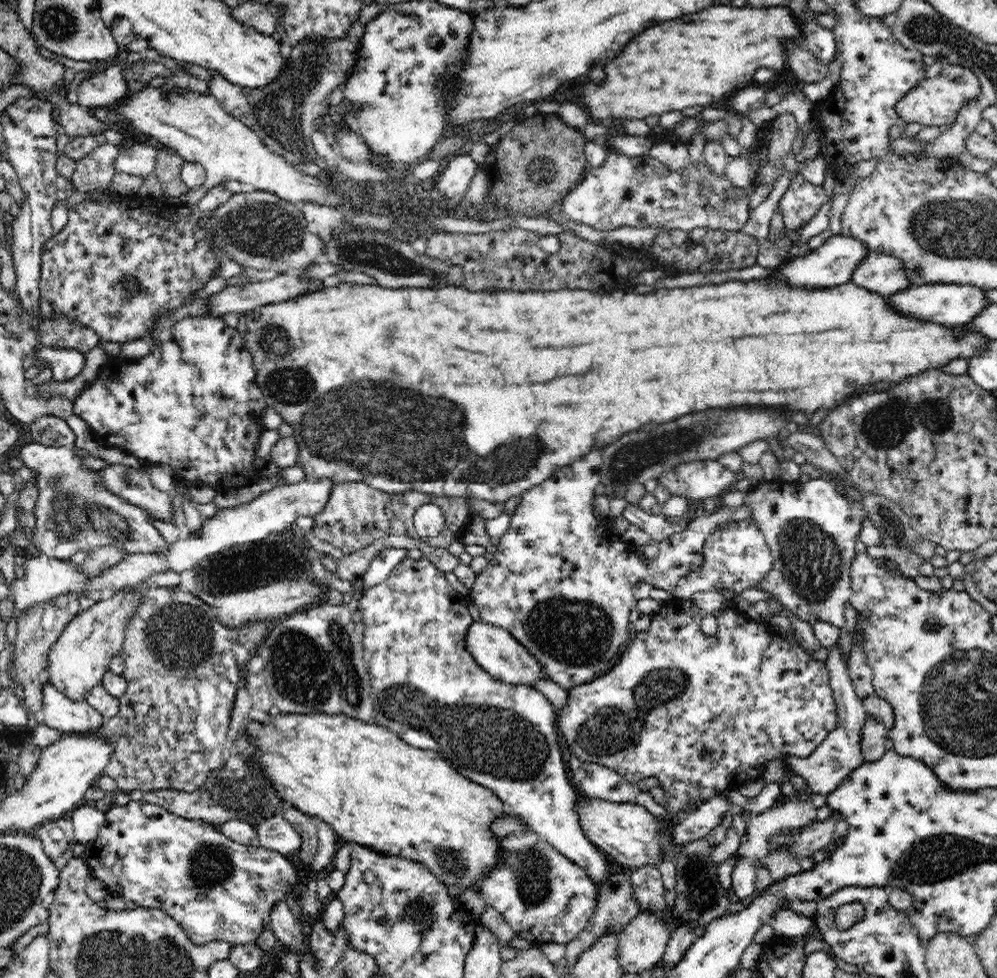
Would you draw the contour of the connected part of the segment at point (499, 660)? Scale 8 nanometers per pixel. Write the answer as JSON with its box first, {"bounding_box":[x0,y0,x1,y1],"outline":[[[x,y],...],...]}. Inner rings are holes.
{"bounding_box":[466,620,548,688],"outline":[[[473,620],[467,630],[466,645],[467,651],[471,652],[480,668],[502,682],[530,688],[532,683],[538,683],[540,679],[548,679],[542,664],[507,629],[492,626],[484,621]]]}

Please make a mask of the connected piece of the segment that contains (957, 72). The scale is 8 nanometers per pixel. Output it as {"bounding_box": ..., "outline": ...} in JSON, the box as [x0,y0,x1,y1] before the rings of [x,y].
{"bounding_box":[895,64,980,129],"outline":[[[944,64],[938,76],[926,78],[918,83],[906,96],[903,96],[900,102],[895,104],[895,109],[902,122],[918,123],[924,125],[924,128],[937,126],[945,129],[956,122],[961,106],[980,96],[980,81],[969,68],[957,64]]]}

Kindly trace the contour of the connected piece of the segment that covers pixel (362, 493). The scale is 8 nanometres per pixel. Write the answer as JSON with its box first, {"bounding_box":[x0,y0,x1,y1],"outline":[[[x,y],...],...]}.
{"bounding_box":[314,482,473,554],"outline":[[[358,482],[336,483],[330,490],[330,498],[324,510],[314,515],[314,535],[345,554],[352,554],[366,548],[374,544],[374,540],[386,538],[386,536],[418,539],[414,529],[414,515],[416,510],[424,504],[434,504],[444,512],[452,512],[452,526],[458,522],[462,527],[462,534],[473,518],[468,512],[470,500],[468,497],[436,497],[432,493],[424,494],[415,491],[391,494]]]}

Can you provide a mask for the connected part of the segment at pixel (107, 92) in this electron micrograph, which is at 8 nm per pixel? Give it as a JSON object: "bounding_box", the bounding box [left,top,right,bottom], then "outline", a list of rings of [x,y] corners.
{"bounding_box":[77,52,143,111],"outline":[[[130,52],[126,61],[113,64],[103,72],[82,80],[77,87],[77,102],[87,111],[96,107],[115,107],[116,103],[122,103],[130,91],[121,71],[141,59],[143,56],[140,54]]]}

